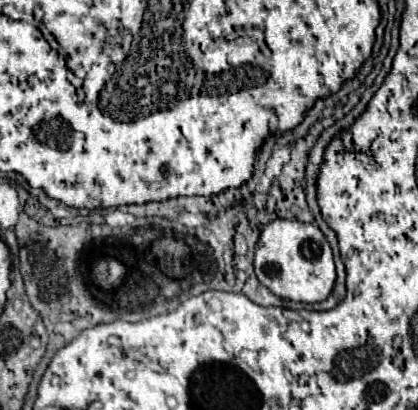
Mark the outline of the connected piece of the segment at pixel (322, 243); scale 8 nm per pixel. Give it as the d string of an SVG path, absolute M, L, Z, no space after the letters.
M274 220L262 230L254 252L254 272L272 294L292 302L322 302L336 280L328 240L318 226L300 220Z

